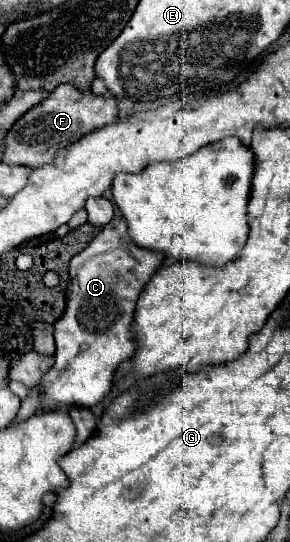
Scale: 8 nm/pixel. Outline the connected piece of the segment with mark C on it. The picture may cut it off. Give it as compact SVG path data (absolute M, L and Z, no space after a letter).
M112 218L76 258L70 260L70 286L64 316L54 324L56 362L40 380L42 408L38 412L68 406L92 408L110 392L116 366L134 354L130 322L140 290L162 266L164 256L138 248L128 240L126 222Z

